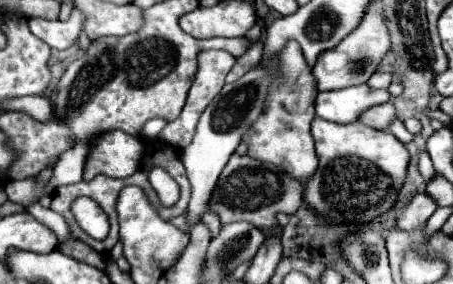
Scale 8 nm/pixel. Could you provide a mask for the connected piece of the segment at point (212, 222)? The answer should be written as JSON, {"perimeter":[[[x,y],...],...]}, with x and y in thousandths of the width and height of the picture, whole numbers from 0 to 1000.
{"perimeter":[[[459,743],[444,771],[448,785],[453,785],[466,820],[466,842],[477,835],[488,806],[488,785],[483,764],[472,746]]]}

